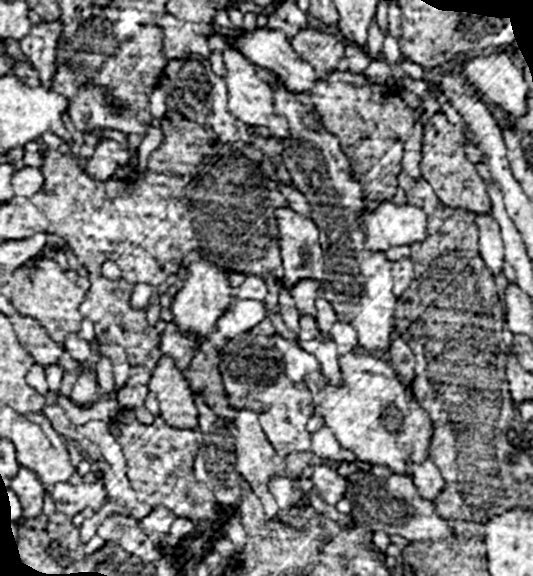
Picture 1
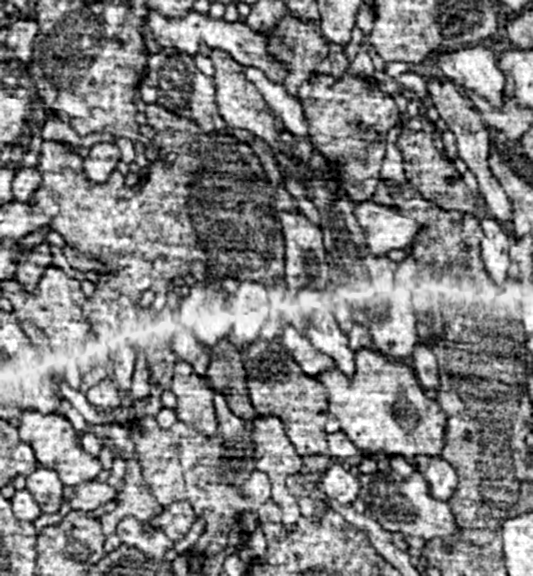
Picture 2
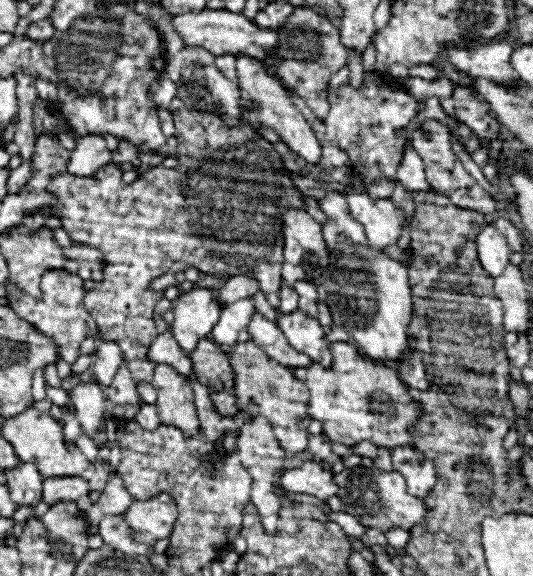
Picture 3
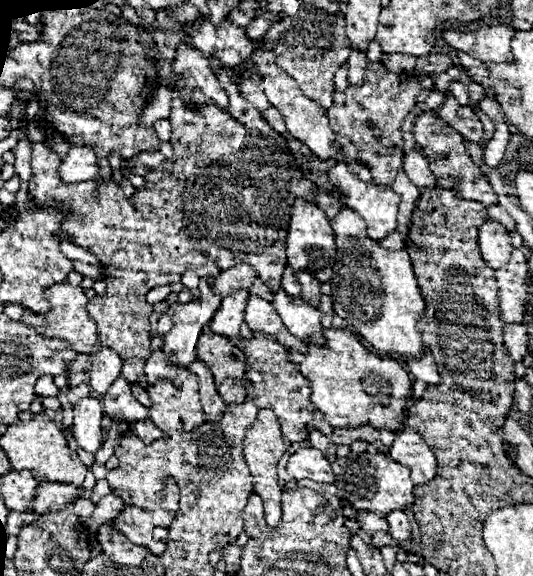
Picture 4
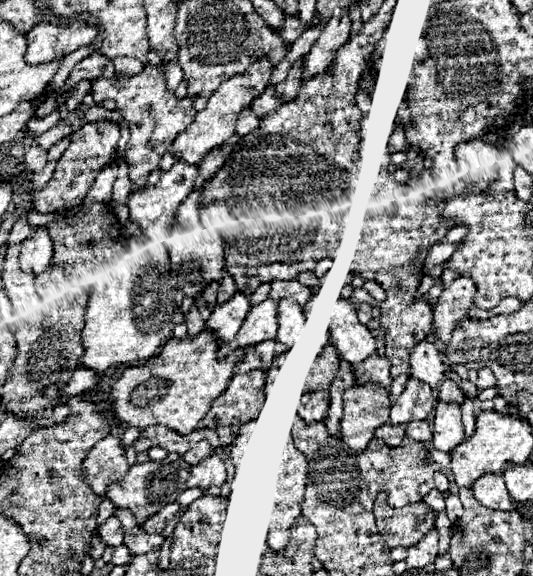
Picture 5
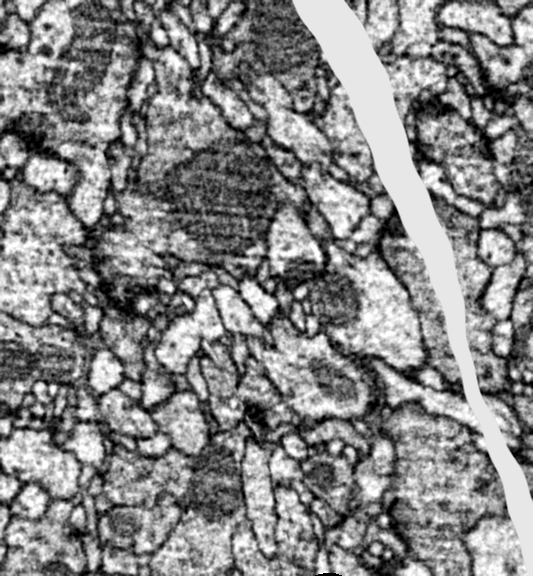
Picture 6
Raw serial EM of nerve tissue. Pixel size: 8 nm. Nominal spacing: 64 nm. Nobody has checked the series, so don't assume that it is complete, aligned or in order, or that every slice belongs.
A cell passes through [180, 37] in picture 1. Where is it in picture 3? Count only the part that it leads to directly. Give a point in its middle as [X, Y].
[224, 33]

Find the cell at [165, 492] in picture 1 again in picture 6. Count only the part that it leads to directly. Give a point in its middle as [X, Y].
[212, 490]

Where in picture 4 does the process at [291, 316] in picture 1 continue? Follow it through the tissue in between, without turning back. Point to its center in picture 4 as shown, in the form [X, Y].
[291, 285]

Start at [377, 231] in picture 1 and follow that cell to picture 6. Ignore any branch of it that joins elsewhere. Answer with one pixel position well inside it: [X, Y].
[344, 207]

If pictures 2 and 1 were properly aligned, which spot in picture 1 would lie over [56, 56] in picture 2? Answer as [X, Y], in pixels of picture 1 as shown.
[75, 58]

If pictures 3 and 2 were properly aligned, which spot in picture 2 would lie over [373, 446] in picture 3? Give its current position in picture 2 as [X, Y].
[392, 448]

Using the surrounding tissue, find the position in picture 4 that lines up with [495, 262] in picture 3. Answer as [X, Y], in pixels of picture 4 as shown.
[498, 252]

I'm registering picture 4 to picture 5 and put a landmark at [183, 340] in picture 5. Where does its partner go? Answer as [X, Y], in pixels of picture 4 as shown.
[336, 330]

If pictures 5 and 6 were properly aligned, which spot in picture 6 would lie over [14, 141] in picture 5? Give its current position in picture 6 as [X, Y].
[526, 128]

